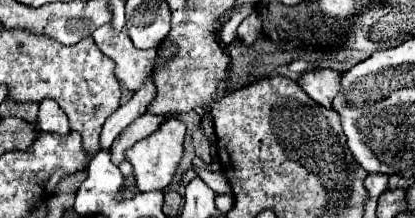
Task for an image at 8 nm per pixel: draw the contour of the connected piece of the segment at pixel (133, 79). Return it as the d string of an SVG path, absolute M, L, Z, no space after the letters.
M109 24L97 28L93 34L93 40L99 46L99 50L103 50L103 54L107 54L117 64L115 66L117 80L131 92L139 90L141 82L149 74L149 68L157 50L135 48L127 30L121 30L121 34L113 34L113 28Z

